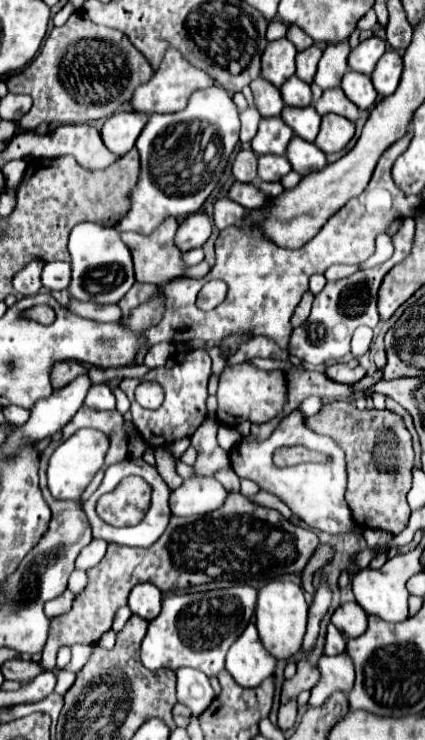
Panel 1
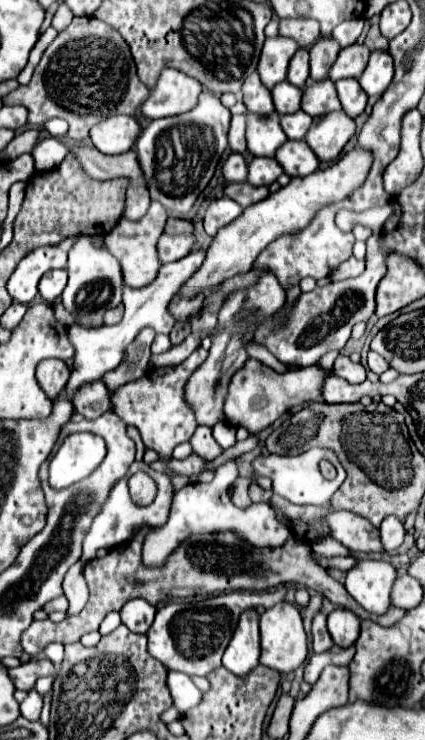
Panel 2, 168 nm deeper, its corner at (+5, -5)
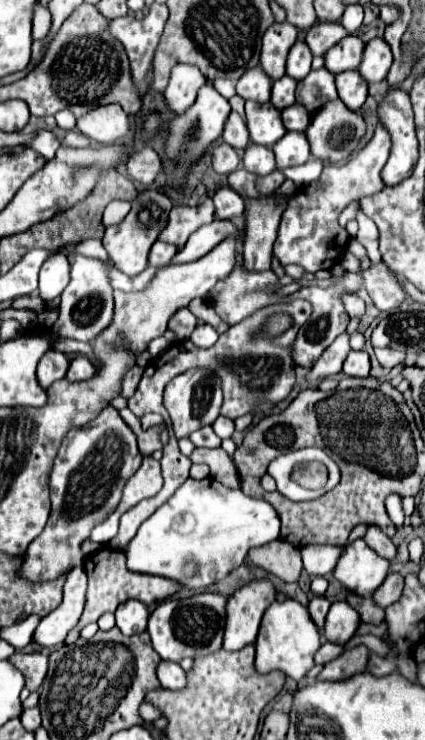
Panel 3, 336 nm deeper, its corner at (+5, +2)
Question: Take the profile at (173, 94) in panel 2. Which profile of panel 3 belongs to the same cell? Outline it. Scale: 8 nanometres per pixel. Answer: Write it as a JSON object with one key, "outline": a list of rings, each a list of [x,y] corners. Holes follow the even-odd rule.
{"outline":[[[176,65],[170,75],[170,83],[164,91],[168,107],[176,113],[184,113],[196,101],[198,89],[206,85],[206,77],[194,65]]]}

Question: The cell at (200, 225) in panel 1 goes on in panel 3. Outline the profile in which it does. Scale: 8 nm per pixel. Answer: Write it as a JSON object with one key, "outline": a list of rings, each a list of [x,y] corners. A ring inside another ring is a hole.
{"outline":[[[156,241],[150,249],[150,255],[148,255],[148,265],[150,267],[164,267],[170,263],[170,259],[176,255],[176,247],[170,245],[170,243],[162,243],[162,241]]]}

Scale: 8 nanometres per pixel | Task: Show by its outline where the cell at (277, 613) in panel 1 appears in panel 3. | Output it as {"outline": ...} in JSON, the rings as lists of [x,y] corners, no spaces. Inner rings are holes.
{"outline":[[[294,599],[286,601],[274,601],[260,623],[260,633],[256,637],[256,663],[254,669],[258,673],[270,673],[270,671],[282,671],[294,681],[302,681],[306,673],[316,665],[314,655],[322,647],[320,643],[320,631],[314,625],[310,613],[306,607],[302,607]]]}

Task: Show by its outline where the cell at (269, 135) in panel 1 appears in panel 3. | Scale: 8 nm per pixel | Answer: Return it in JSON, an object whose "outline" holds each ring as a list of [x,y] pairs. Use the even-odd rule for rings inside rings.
{"outline":[[[246,101],[246,125],[250,131],[250,141],[266,147],[272,147],[286,133],[280,111],[274,109],[272,103]]]}

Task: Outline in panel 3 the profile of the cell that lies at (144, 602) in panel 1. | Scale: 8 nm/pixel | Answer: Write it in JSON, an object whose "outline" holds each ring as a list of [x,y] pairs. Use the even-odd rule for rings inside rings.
{"outline":[[[126,601],[116,609],[116,627],[124,635],[142,633],[146,631],[148,615],[148,607],[144,607],[140,601]]]}

